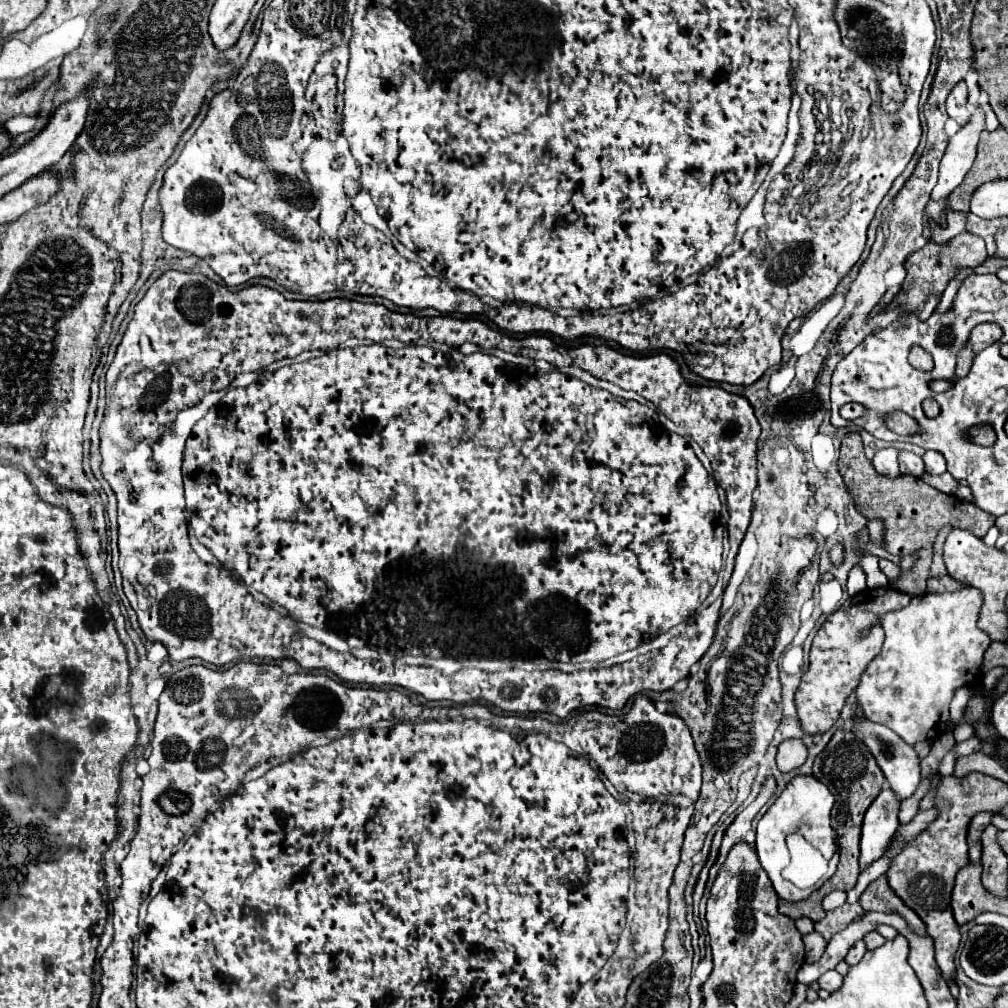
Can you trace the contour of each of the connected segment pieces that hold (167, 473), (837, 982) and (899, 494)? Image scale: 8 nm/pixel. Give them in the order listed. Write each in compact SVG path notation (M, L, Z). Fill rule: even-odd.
M169 270L169 272L165 272L165 274L163 274L163 276L161 276L161 278L159 278L159 280L157 280L157 282L155 282L155 284L151 284L151 288L149 288L149 290L147 290L147 294L145 294L145 296L143 296L143 298L141 298L141 302L139 302L139 304L137 304L137 306L135 306L135 316L133 316L133 320L131 320L131 322L129 322L129 326L127 326L127 330L125 330L125 336L123 336L123 340L121 340L121 344L119 344L119 348L117 348L117 354L115 354L115 360L113 360L113 364L111 364L111 365L110 365L110 367L109 367L109 369L108 369L108 370L107 370L107 372L106 372L106 375L105 375L105 377L106 377L106 403L107 403L107 405L106 405L106 410L105 410L105 413L104 413L104 419L103 419L103 422L102 422L102 424L101 424L101 427L100 427L100 429L99 429L99 432L100 432L100 454L101 454L101 458L102 458L102 465L101 465L101 471L102 471L102 474L105 474L105 480L106 480L106 481L107 481L107 482L108 482L108 483L109 483L109 486L111 486L111 488L112 488L112 490L113 490L113 492L115 492L115 496L117 496L117 500L119 500L119 554L121 554L121 556L119 556L119 570L121 570L121 576L123 576L123 592L125 592L125 596L127 596L127 600L129 600L129 604L131 604L131 608L133 608L133 610L135 610L135 614L137 614L137 618L139 618L139 626L141 626L141 630L143 630L143 632L145 632L145 636L147 636L147 638L149 638L149 640L153 640L153 642L157 642L157 640L159 640L159 642L163 642L163 644L165 644L165 648L167 648L167 652L169 652L169 656L171 656L171 658L173 658L173 660L177 660L177 662L181 662L181 660L187 660L187 658L201 658L201 660L205 660L205 662L211 662L211 664L215 664L215 666L225 666L225 664L229 664L229 662L233 662L233 660L239 660L239 658L253 658L253 656L259 656L259 658L293 658L293 660L297 660L297 662L299 662L299 666L301 666L301 668L305 668L305 670L326 670L326 671L330 671L330 672L335 672L335 674L337 674L337 676L339 676L339 678L341 678L341 680L345 680L345 682L357 682L357 684L395 684L395 686L403 686L403 688L407 688L407 690L411 690L411 692L417 692L417 694L423 694L423 696L425 696L425 698L427 698L427 700L453 700L453 702L459 702L459 704L465 704L465 702L469 702L469 700L485 700L485 702L489 702L489 704L495 704L495 706L499 706L499 708L501 708L501 710L507 710L507 712L523 712L523 714L525 714L525 712L549 712L549 714L555 714L555 716L559 716L559 718L565 718L565 716L567 716L567 714L569 714L569 712L573 712L573 710L579 710L579 708L583 708L583 706L599 706L599 708L609 708L609 710L621 710L621 708L623 708L623 706L625 706L625 704L627 704L627 702L629 702L629 700L631 700L631 698L633 698L633 696L637 696L637 694L641 694L641 692L647 692L647 690L653 690L653 692L665 692L665 690L671 690L671 688L673 688L673 686L675 686L675 682L679 682L679 680L681 680L681 678L685 678L685 676L687 676L687 674L689 674L689 668L691 668L691 666L693 666L693 664L695 664L695 662L697 662L697 660L699 660L699 658L701 658L701 656L703 656L703 654L705 654L705 652L707 652L707 648L709 648L709 646L711 646L711 642L713 642L713 634L715 634L715 626L717 626L717 618L719 618L719 608L721 608L721 606L722 606L722 602L723 602L723 597L724 597L724 590L725 590L725 588L726 588L726 586L727 586L727 584L728 584L728 582L729 582L729 580L730 580L730 578L731 578L731 576L732 576L732 573L733 573L733 570L734 570L734 564L735 564L735 557L736 557L736 555L737 555L737 548L739 548L739 544L741 544L741 540L743 540L743 536L745 536L745 532L747 532L747 526L749 526L749 520L751 520L751 504L753 504L753 492L755 492L755 488L757 488L757 438L759 438L759 434L761 434L761 426L759 426L759 422L757 422L757 418L755 418L755 414L753 414L753 408L751 408L751 406L749 406L749 402L747 402L747 400L745 400L745 398L743 398L743 396L735 396L735 394L729 394L729 392L725 392L725 390L721 390L721 388L715 388L715 386L689 386L689 384L687 384L687 382L685 382L685 380L683 380L683 378L681 378L681 372L679 372L679 366L677 366L677 362L675 362L675 360L673 360L673 358L669 358L669 356L667 356L667 354L653 354L653 356L643 356L643 358L635 358L635 356L625 356L625 354L619 354L619 352L615 352L615 350L611 350L611 348L609 348L609 346L593 346L593 344L581 344L581 346L577 346L577 347L566 347L566 346L560 346L560 345L557 345L557 344L556 344L556 343L554 343L554 342L553 342L553 341L552 341L552 340L551 340L551 339L549 339L549 338L547 338L547 337L545 337L545 336L542 336L542 335L537 335L537 334L532 334L532 335L528 335L528 336L526 336L526 337L524 337L524 338L522 338L522 339L519 339L519 340L518 340L518 339L516 339L516 338L512 338L512 339L511 339L511 338L510 338L510 337L509 337L509 336L508 336L508 335L507 335L507 334L506 334L506 333L504 333L504 332L502 332L502 331L500 331L500 330L491 330L491 328L489 328L489 326L485 326L485 324L483 324L483 322L482 322L482 321L479 321L479 320L471 320L471 319L467 319L467 320L464 320L464 322L463 322L463 321L462 321L462 320L459 320L459 319L455 319L455 318L454 318L454 317L453 317L453 316L451 316L451 315L448 315L448 316L447 316L447 315L441 315L441 316L437 316L437 317L418 317L418 316L414 316L414 315L413 315L413 314L401 314L401 313L397 313L397 312L392 312L392 311L390 311L390 310L388 310L388 309L387 309L387 308L386 308L386 307L385 307L385 306L384 306L384 305L379 305L379 304L359 304L359 302L351 302L351 300L343 300L343 298L333 298L333 300L325 300L325 302L309 302L309 300L305 300L305 302L297 302L297 300L285 300L285 298L283 298L283 296L281 296L281 294L279 294L279 292L275 292L275 290L271 290L271 288L265 288L265 286L249 286L249 288L243 288L243 290L239 290L239 292L229 292L229 290L227 290L227 288L225 288L225 286L219 286L219 284L217 284L217 282L213 282L213 280L209 280L209 278L207 278L207 276L201 276L201 274L187 274L187 272L179 272L179 270ZM394 339L396 339L396 340L399 340L399 341L401 341L401 342L403 342L403 343L404 343L404 344L406 344L406 345L407 345L407 344L413 344L413 343L420 343L420 342L422 342L422 341L425 341L425 342L430 342L430 341L435 341L435 342L440 342L440 343L446 343L446 344L447 344L447 345L448 345L448 346L450 346L450 347L451 347L451 348L459 348L459 347L460 347L460 346L461 346L461 345L462 345L462 344L463 344L463 342L467 342L467 340L469 340L469 342L475 342L475 344L476 344L476 345L477 345L477 346L479 346L479 347L480 347L480 348L481 348L481 349L482 349L482 350L489 350L489 349L491 349L491 348L497 348L497 349L500 349L500 350L503 350L503 351L507 351L507 352L510 352L510 353L512 353L512 354L515 354L515 355L518 355L518 353L519 353L519 356L523 356L523 357L524 357L524 348L525 348L525 349L526 349L526 348L527 348L527 350L528 350L528 352L527 352L527 356L528 356L528 357L529 357L529 358L531 358L531 359L532 359L532 350L533 350L533 351L534 351L534 352L535 352L535 353L534 353L534 354L533 354L533 359L534 359L534 360L545 360L545 361L547 361L547 362L548 362L548 363L550 363L550 364L551 364L551 365L552 365L552 366L553 366L553 367L554 367L554 368L556 368L556 369L561 369L561 368L563 368L563 367L567 367L567 366L571 366L571 365L573 365L573 366L576 366L576 367L579 367L579 368L580 368L580 369L581 369L581 370L587 370L587 372L590 372L590 373L591 373L591 374L592 374L592 375L593 375L593 376L594 376L594 377L595 377L595 378L597 378L597 379L601 379L601 380L605 380L605 381L609 381L609 382L613 382L613 384L617 384L617 386L621 386L621 388L623 388L623 390L633 390L633 392L637 392L637 394L641 394L641 396L643 396L643 398L647 398L647 400L649 400L649 402L651 402L651 404L653 404L653 406L655 406L655 411L656 411L656 414L655 414L655 412L653 412L653 410L651 410L651 408L649 408L649 406L643 406L643 404L639 404L639 402L635 402L635 400L625 400L625 398L617 398L617 396L613 396L613 394L609 394L609 392L605 392L605 390L601 390L601 388L593 388L593 386L589 386L589 384L585 384L585 382L581 382L581 380L577 380L577 378L571 378L571 376L567 376L567 374L561 374L561 372L559 372L559 370L547 370L547 372L545 372L545 370L539 370L539 368L535 368L535 366L529 366L529 370L527 370L527 368L523 368L523 374L521 374L521 366L515 366L515 364L505 364L505 362L499 362L499 360L497 360L497 358L495 358L495 356L487 356L487 354L481 354L481 352L477 352L477 354L469 354L469 356L465 356L465 354L461 354L461 352L457 352L457 350L451 350L451 352L447 352L447 354L443 354L443 352L437 352L437 350L433 350L433 348L429 348L429 346L405 346L405 348L401 348L401 350L393 350L393 348L387 348L387 346L389 346L389 344L390 344L390 345L391 345L391 343L392 343L392 347L393 347L393 340L394 340ZM207 374L209 374L209 378L213 378L213 380L217 380L217 390L211 390L211 392L203 392L203 396L199 396L199 398L201 398L201 400L199 400L199 402L197 402L197 392L201 392L201 382L203 382L203 378L205 378L205 376L207 376ZM717 487L718 487L718 488L719 488L719 489L720 489L720 491L718 491L718 493L719 493L719 494L726 494L726 506L727 506L727 508L728 508L728 512L729 512L729 518L728 518L728 521L727 521L727 525L726 525L726 529L727 529L727 532L728 532L728 539L729 539L729 543L730 543L730 550L729 550L729 553L728 553L728 555L727 555L727 560L726 560L726 568L724 568L724 569L723 569L723 571L722 571L722 575L721 575L721 577L720 577L720 572L721 572L721 570L722 570L722 567L723 567L723 559L722 559L722 555L723 555L723 551L724 551L724 550L723 550L723 535L724 535L724 531L725 531L725 527L724 527L724 526L721 526L721 518L719 518L719 512L721 512L721 508L722 508L722 503L721 503L721 500L719 500L719 494L717 494ZM231 498L233 498L233 504L231 504L231 506L229 506L229 504L225 504L225 500L231 500ZM427 618L439 618L439 626L431 626L431 628L429 628L429 624L427 624ZM549 620L551 620L551 630L541 630L541 634L537 634L537 630L539 630L539 624L541 624L541 622L549 622ZM415 630L443 630L443 632L447 632L447 634L445 634L445 636L443 636L443 632L441 632L441 634L427 634L427 632L415 632ZM513 630L519 630L519 634L523 634L523 630L531 630L531 634L525 634L525 636L513 636ZM351 636L357 636L357 638L363 638L363 642L367 642L367 646L371 646L371 648L375 648L375 650L383 650L383 652L379 652L379 654L377 654L377 660L375 660L375 658L357 658L357 656L353 656L353 654L352 654L352 653L351 653L351 650L350 650L350 648L349 648L349 646L348 646L348 644L347 644L347 642L346 642L346 639L345 639L345 638L351 638Z
M831 970L831 972L825 972L821 978L819 978L819 984L821 988L829 990L829 992L835 992L841 988L843 984L843 976L837 972L837 970Z
M851 432L845 436L841 444L841 456L839 456L839 474L843 476L843 482L853 496L855 506L859 506L859 512L867 518L879 518L885 522L885 544L883 548L893 556L907 556L915 550L927 548L933 544L937 532L951 524L953 528L963 528L973 532L975 536L983 538L987 530L995 524L995 518L991 514L979 510L979 506L969 502L959 502L951 498L949 494L943 494L929 484L925 484L921 478L915 476L897 476L887 478L873 470L871 460L865 458L861 448L861 436L857 432Z

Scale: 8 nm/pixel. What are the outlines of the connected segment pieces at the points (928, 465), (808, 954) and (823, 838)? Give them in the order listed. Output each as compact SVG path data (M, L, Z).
M925 452L923 462L925 462L925 470L927 470L929 474L943 474L943 472L947 472L945 458L943 458L943 454L939 454L939 452Z
M811 932L811 934L805 934L803 936L803 942L805 942L805 960L807 962L815 962L821 958L827 942L825 938L819 934L819 932Z
M795 776L787 784L787 788L781 792L781 796L765 812L765 816L757 822L757 856L759 856L761 868L767 872L769 880L771 880L773 890L779 900L801 902L811 896L811 890L799 890L797 886L791 886L791 882L783 880L783 876L781 876L783 862L787 862L787 856L785 856L787 834L803 832L807 842L815 842L815 846L819 846L821 854L835 854L837 834L831 828L833 800L835 800L833 794L815 776Z

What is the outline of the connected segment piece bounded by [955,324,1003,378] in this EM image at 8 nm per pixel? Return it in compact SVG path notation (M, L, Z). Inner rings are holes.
M979 324L973 332L971 332L971 338L967 342L967 346L959 352L959 358L957 358L957 374L955 378L961 378L961 376L967 376L969 368L971 368L971 360L977 352L981 352L983 348L995 344L999 340L999 336L1003 336L1003 330L999 324Z

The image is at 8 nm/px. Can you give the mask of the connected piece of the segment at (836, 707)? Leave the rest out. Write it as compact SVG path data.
M867 588L857 596L851 596L837 612L833 612L825 624L817 630L811 652L809 652L809 668L801 678L801 684L795 692L797 714L803 724L803 730L809 734L827 732L841 714L847 696L857 688L859 678L867 664L879 654L883 644L883 628L873 626L867 636L859 636L865 628L875 624L889 610L899 610L909 604L911 596L895 590L895 588Z

